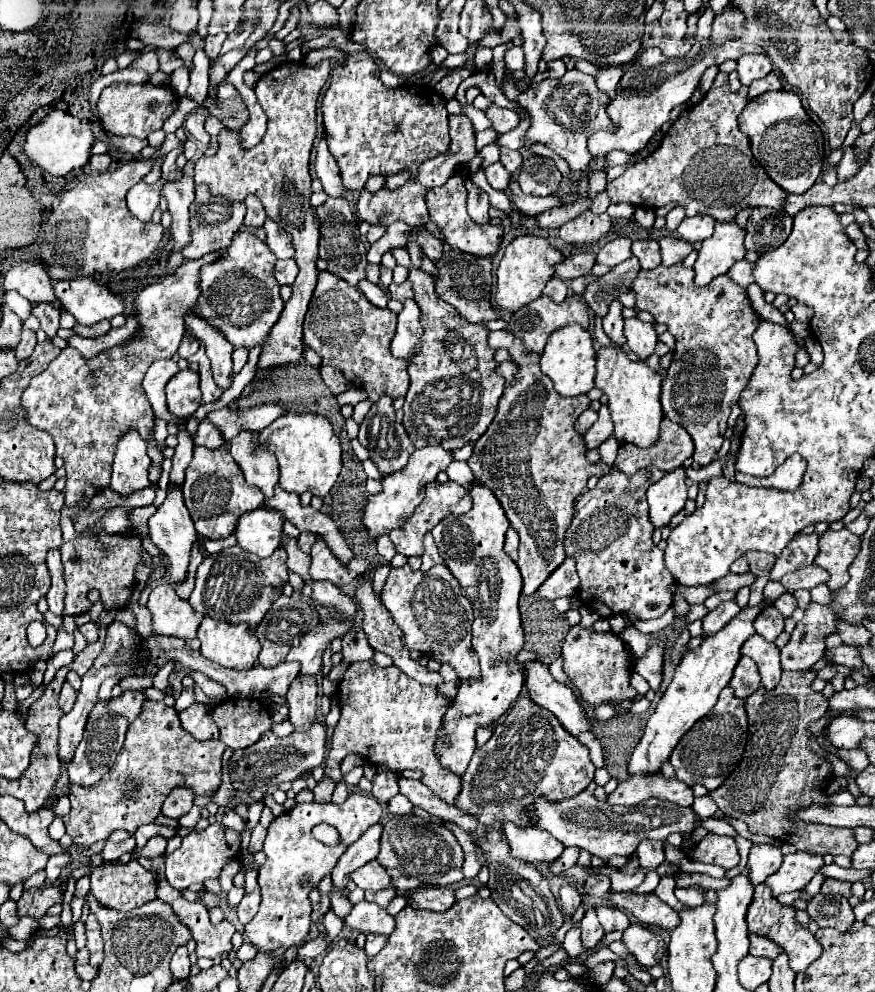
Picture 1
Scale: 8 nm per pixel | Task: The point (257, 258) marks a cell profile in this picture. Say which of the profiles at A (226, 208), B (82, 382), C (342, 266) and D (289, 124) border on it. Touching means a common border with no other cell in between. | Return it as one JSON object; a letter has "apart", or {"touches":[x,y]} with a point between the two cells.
{"A":{"touches":[232,241]},"B":{"touches":[199,277]},"C":"apart","D":{"touches":[274,323]}}

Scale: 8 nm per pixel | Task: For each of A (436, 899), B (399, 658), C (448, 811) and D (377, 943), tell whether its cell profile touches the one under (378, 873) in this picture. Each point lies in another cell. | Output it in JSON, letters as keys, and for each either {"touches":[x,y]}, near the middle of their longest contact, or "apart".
{"A":"apart","B":"apart","C":"apart","D":"apart"}

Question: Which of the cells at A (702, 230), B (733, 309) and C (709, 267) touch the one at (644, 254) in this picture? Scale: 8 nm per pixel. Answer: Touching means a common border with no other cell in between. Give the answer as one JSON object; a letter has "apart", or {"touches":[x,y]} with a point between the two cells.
{"A":"apart","B":{"touches":[651,269]},"C":"apart"}

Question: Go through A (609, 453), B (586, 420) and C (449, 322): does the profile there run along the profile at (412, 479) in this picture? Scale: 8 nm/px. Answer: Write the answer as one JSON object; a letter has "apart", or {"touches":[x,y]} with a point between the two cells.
{"A":"apart","B":"apart","C":{"touches":[434,446]}}

